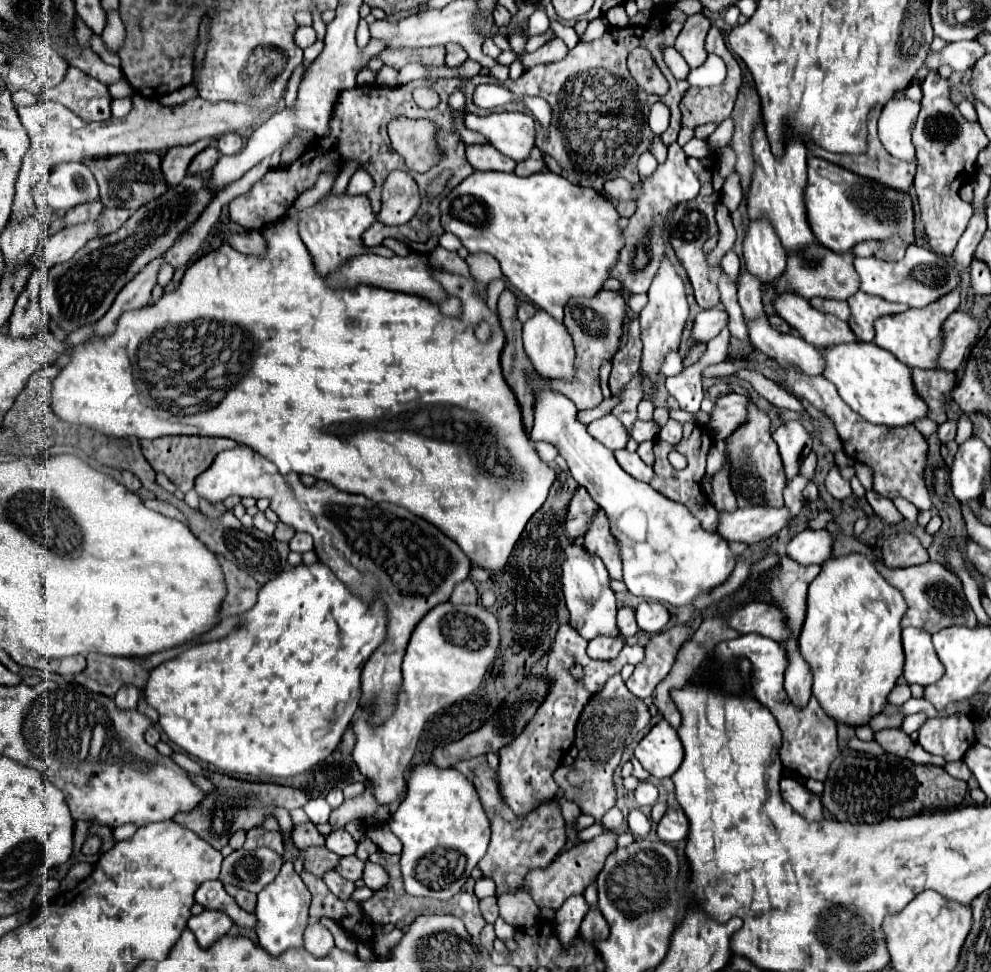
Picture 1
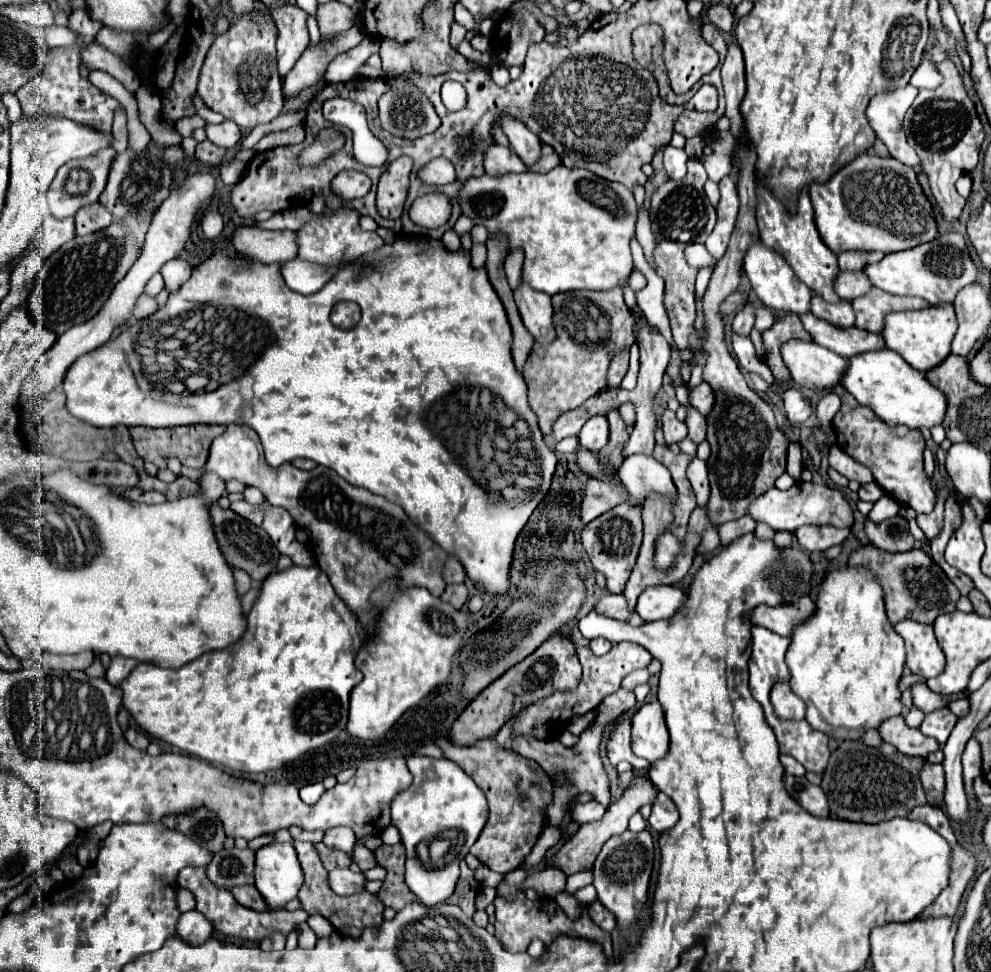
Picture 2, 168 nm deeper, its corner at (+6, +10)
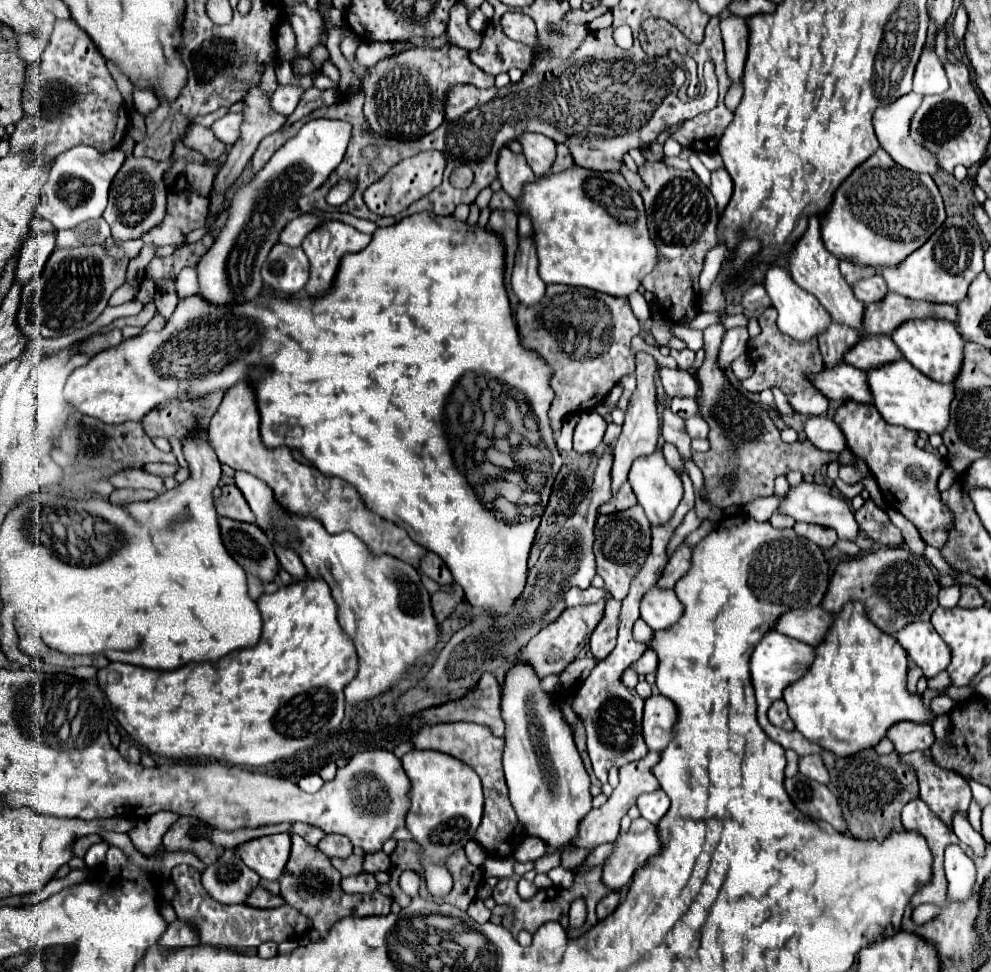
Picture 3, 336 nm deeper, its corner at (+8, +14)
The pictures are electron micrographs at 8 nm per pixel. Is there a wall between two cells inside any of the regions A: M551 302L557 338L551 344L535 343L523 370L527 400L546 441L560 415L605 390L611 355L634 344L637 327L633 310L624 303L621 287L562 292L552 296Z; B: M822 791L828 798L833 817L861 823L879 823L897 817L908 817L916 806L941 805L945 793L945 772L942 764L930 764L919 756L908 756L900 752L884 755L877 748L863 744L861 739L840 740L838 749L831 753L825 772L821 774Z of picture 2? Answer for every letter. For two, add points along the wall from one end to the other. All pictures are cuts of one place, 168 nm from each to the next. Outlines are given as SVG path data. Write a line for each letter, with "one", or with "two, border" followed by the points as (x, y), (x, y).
A: one
B: two, border (927, 761), (919, 772), (919, 780), (925, 791), (927, 803)

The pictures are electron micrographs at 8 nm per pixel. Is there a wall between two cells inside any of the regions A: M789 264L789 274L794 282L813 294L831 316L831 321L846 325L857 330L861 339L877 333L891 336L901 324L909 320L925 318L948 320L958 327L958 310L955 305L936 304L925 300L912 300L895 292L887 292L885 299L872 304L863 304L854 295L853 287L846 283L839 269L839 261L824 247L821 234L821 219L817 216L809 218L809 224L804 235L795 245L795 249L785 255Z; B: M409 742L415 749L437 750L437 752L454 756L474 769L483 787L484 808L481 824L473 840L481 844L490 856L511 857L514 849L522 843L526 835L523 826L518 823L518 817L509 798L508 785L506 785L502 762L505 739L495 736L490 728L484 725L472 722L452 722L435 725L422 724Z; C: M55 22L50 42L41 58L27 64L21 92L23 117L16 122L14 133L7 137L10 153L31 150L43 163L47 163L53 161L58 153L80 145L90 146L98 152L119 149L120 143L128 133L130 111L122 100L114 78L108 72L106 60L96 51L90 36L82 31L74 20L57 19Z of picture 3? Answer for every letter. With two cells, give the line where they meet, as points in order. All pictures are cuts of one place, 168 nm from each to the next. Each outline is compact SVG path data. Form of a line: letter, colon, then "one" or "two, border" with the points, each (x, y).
A: two, border (866, 305), (862, 320), (864, 328), (870, 335)
B: one
C: one

